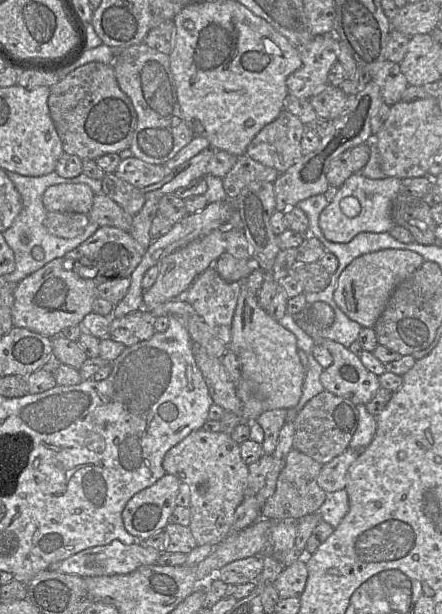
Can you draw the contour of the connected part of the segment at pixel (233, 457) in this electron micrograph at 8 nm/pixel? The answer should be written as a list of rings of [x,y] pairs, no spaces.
[[[193,430],[170,448],[162,462],[167,474],[188,485],[190,499],[189,528],[198,546],[218,545],[231,533],[234,513],[245,497],[249,469],[241,457],[240,445],[229,434]]]

